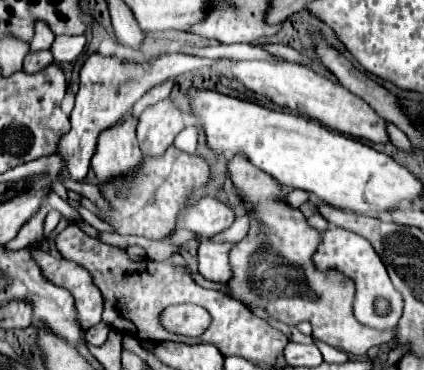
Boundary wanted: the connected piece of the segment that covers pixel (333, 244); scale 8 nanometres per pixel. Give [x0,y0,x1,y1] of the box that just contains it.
[313,226,403,330]

